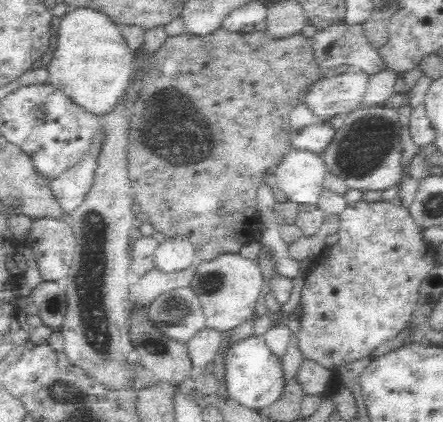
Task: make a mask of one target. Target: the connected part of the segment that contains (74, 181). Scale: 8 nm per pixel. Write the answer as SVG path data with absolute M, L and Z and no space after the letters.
M97 124L97 130L91 134L87 151L77 160L77 164L50 179L53 196L65 216L69 216L91 190L109 133L106 124Z

